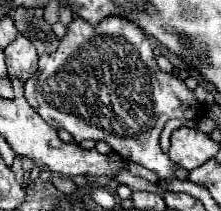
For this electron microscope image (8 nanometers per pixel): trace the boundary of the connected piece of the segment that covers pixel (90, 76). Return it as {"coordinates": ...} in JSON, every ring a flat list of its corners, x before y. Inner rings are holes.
{"coordinates":[[107,16,99,26,73,18,57,52,41,56,39,78,41,82,37,76,27,80,25,96,55,130,67,130,75,142,107,142,123,160,141,164,159,178,187,180,189,172,177,168,159,148,159,134,167,120,199,118,201,104,179,76,159,70,151,42,137,24,119,16],[139,106,147,114,137,114]]}

